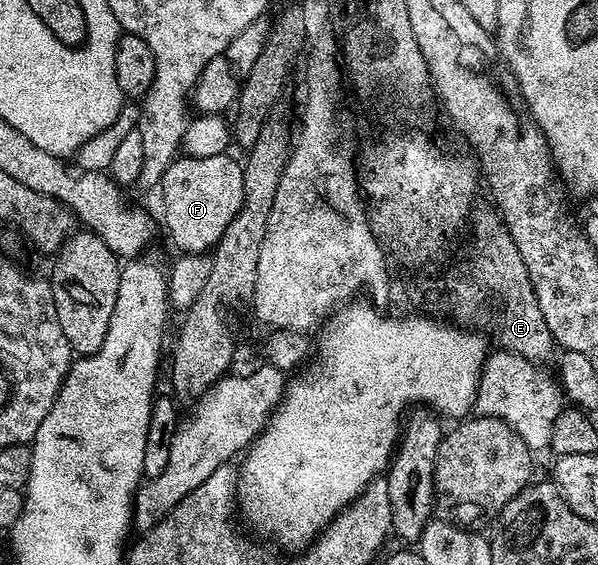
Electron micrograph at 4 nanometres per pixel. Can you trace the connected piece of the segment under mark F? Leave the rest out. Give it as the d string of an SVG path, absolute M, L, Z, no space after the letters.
M226 152L219 155L211 155L208 158L193 158L186 155L176 156L175 162L170 165L163 173L163 179L161 182L161 190L163 189L163 221L167 224L167 233L171 236L173 244L179 248L180 254L184 253L202 253L206 254L208 251L214 250L215 244L221 239L221 235L225 235L225 227L229 227L229 223L233 223L233 219L237 215L237 211L241 211L243 206L243 167L237 160L229 157Z

